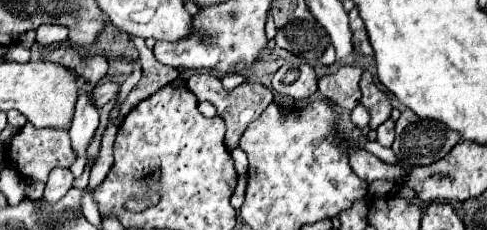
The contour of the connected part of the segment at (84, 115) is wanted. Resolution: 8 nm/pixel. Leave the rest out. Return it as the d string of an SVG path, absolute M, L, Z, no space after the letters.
M91 83L81 85L73 125L69 129L73 149L77 151L77 161L71 165L71 173L75 177L79 177L85 169L85 149L87 149L87 145L89 145L97 125L99 125L99 107L95 107L95 103L91 99L91 91L93 91Z

